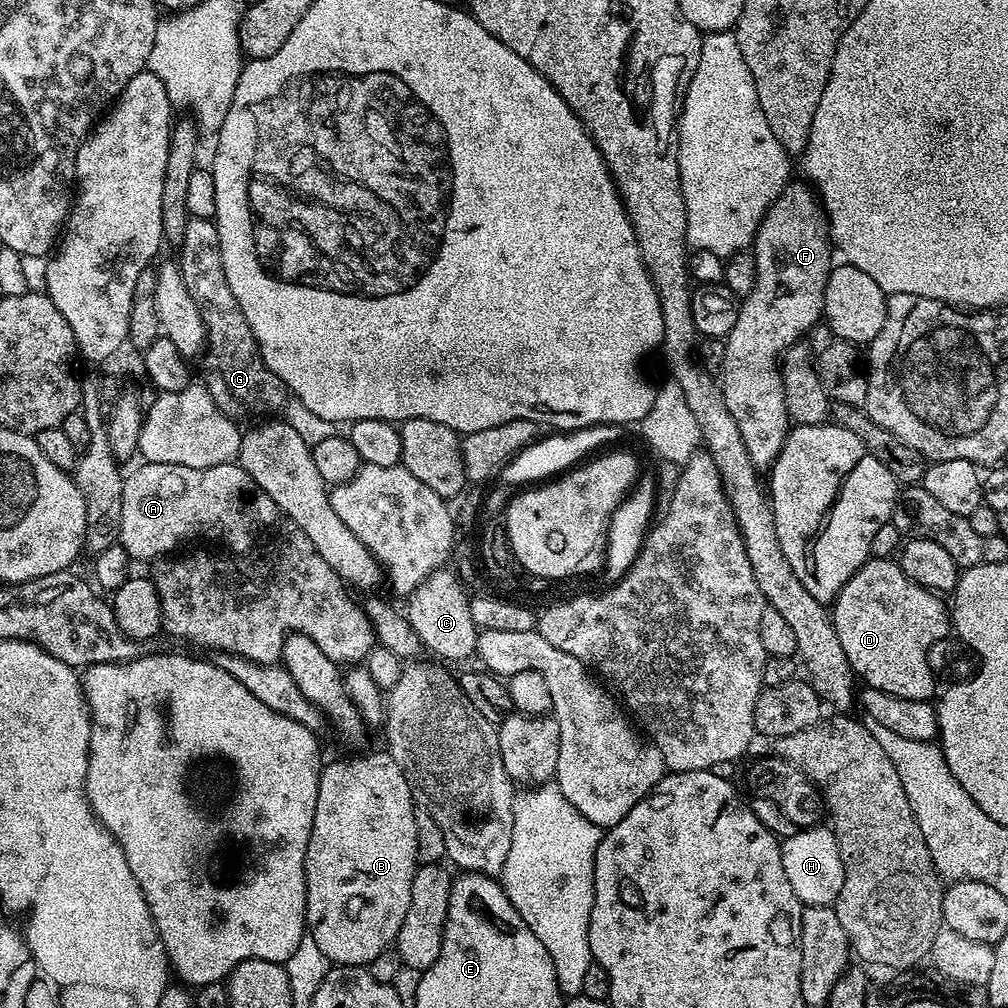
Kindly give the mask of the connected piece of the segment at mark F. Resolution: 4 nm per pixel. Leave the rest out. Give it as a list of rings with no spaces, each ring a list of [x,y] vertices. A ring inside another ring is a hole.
[[[807,183],[804,184],[785,184],[783,193],[772,203],[770,210],[764,215],[763,222],[758,226],[756,238],[752,241],[750,249],[756,267],[754,290],[750,290],[750,294],[743,297],[739,305],[738,322],[734,322],[734,330],[730,330],[728,339],[724,341],[724,380],[722,376],[719,385],[726,398],[726,410],[730,410],[738,434],[742,436],[742,443],[746,446],[746,454],[750,456],[750,462],[757,470],[771,469],[790,431],[784,401],[784,384],[780,381],[779,375],[774,373],[784,353],[792,345],[801,343],[805,339],[804,335],[816,323],[821,323],[826,282],[834,267],[834,244],[830,239],[828,217],[824,214],[817,193]]]

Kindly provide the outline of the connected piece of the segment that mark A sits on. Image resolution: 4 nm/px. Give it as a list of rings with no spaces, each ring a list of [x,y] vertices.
[[[141,463],[137,472],[123,479],[122,512],[119,522],[118,544],[128,556],[136,560],[156,560],[191,540],[213,540],[225,544],[232,552],[244,552],[256,540],[263,528],[268,528],[278,519],[273,502],[257,488],[254,481],[235,463],[223,464],[202,471],[171,468],[168,464]]]

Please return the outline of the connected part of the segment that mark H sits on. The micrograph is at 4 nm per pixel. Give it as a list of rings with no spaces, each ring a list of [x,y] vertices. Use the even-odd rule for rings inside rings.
[[[815,826],[787,836],[781,843],[780,857],[790,888],[803,907],[825,908],[835,905],[845,882],[845,868],[841,860],[837,838],[831,827]]]

